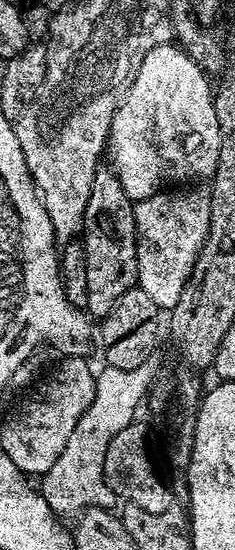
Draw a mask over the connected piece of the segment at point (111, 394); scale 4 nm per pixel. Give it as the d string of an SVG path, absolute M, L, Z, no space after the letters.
M151 363L138 366L138 370L118 370L107 366L101 367L101 372L98 372L95 377L96 396L93 398L92 405L82 414L79 422L74 426L69 440L66 442L65 449L62 450L62 454L59 455L58 460L50 468L49 472L42 476L38 484L39 492L45 496L46 502L57 514L64 514L64 512L79 514L86 508L111 509L113 507L112 503L117 503L118 497L113 494L112 487L108 485L108 480L104 477L106 450L110 446L114 434L118 434L118 430L122 430L127 424L131 424L137 419L136 407L139 404L141 407L145 403L154 383L152 367Z

